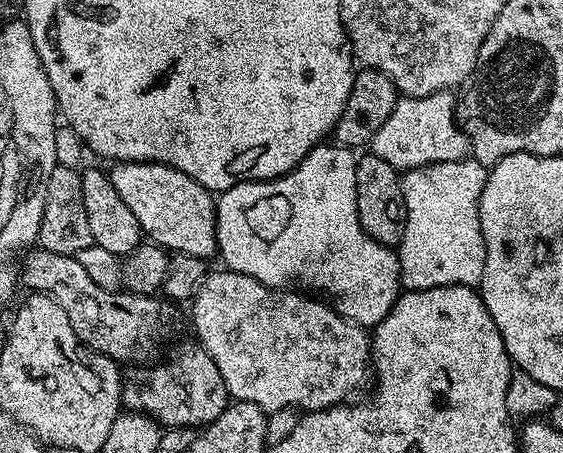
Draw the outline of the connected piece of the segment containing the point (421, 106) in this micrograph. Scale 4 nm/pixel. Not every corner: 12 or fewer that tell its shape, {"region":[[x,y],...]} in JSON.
{"region":[[453,91],[401,97],[370,143],[399,171],[469,157]]}

